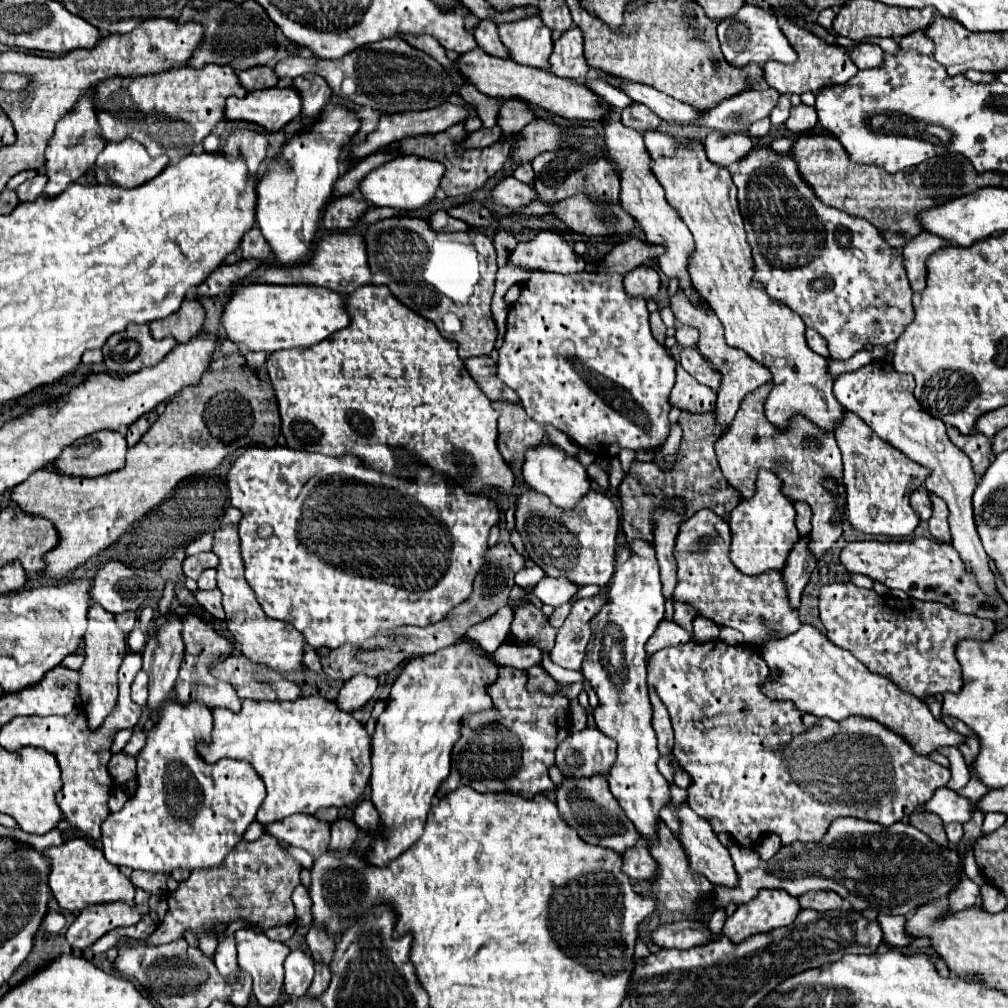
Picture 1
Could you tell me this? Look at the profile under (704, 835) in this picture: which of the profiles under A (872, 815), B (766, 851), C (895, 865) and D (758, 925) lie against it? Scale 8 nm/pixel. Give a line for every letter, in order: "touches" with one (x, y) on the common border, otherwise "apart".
A: touches (702, 817)
B: apart
C: touches (735, 870)
D: apart

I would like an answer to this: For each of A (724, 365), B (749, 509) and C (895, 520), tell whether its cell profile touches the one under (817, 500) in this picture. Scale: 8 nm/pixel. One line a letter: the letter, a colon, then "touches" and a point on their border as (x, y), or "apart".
A: touches (741, 401)
B: touches (777, 476)
C: touches (841, 457)

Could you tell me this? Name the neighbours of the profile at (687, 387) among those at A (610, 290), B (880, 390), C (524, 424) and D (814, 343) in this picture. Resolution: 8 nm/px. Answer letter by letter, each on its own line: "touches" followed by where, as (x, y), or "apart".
A: touches (673, 386)
B: apart
C: apart
D: apart

